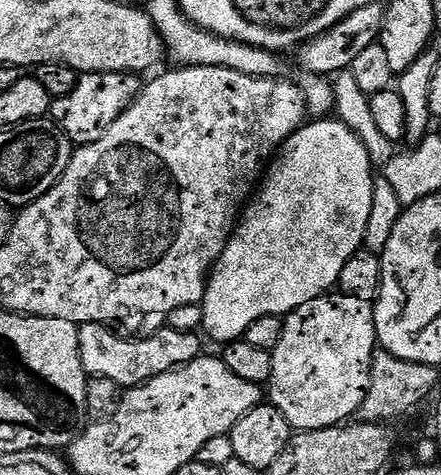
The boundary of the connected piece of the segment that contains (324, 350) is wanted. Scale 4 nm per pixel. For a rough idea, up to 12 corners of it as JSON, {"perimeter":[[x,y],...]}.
{"perimeter":[[339,290],[284,320],[270,402],[297,433],[351,421],[377,348]]}

